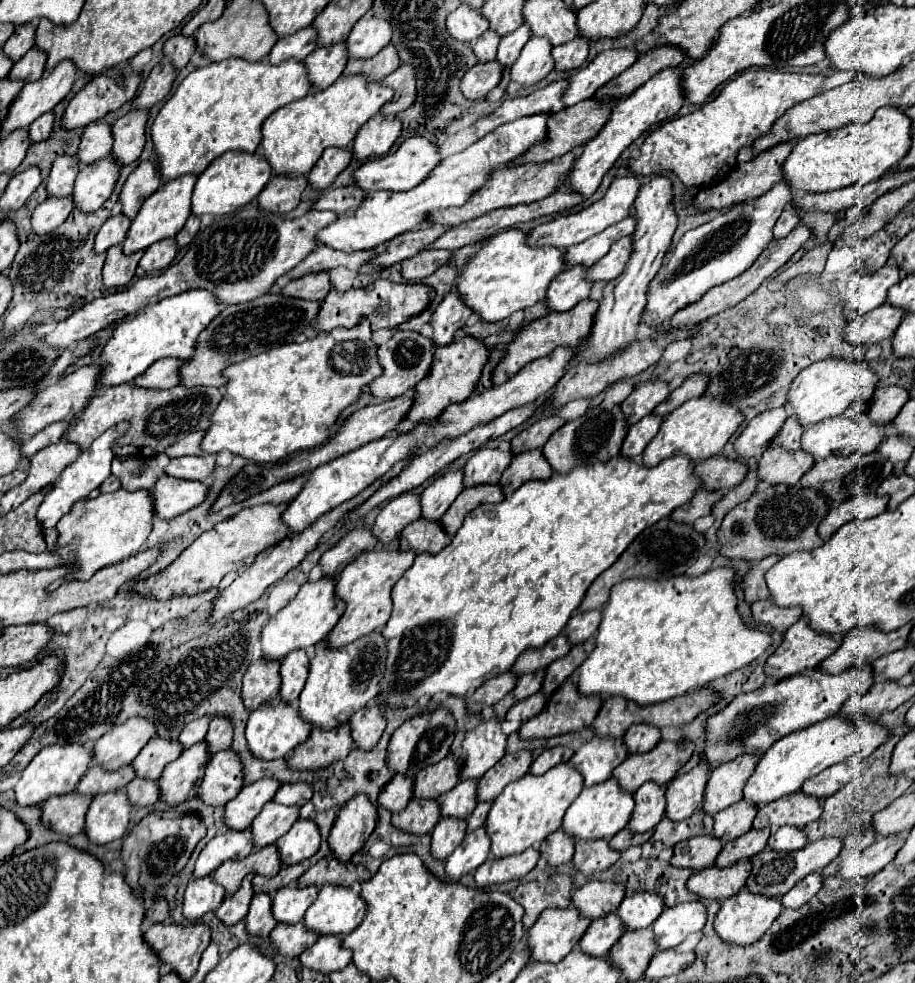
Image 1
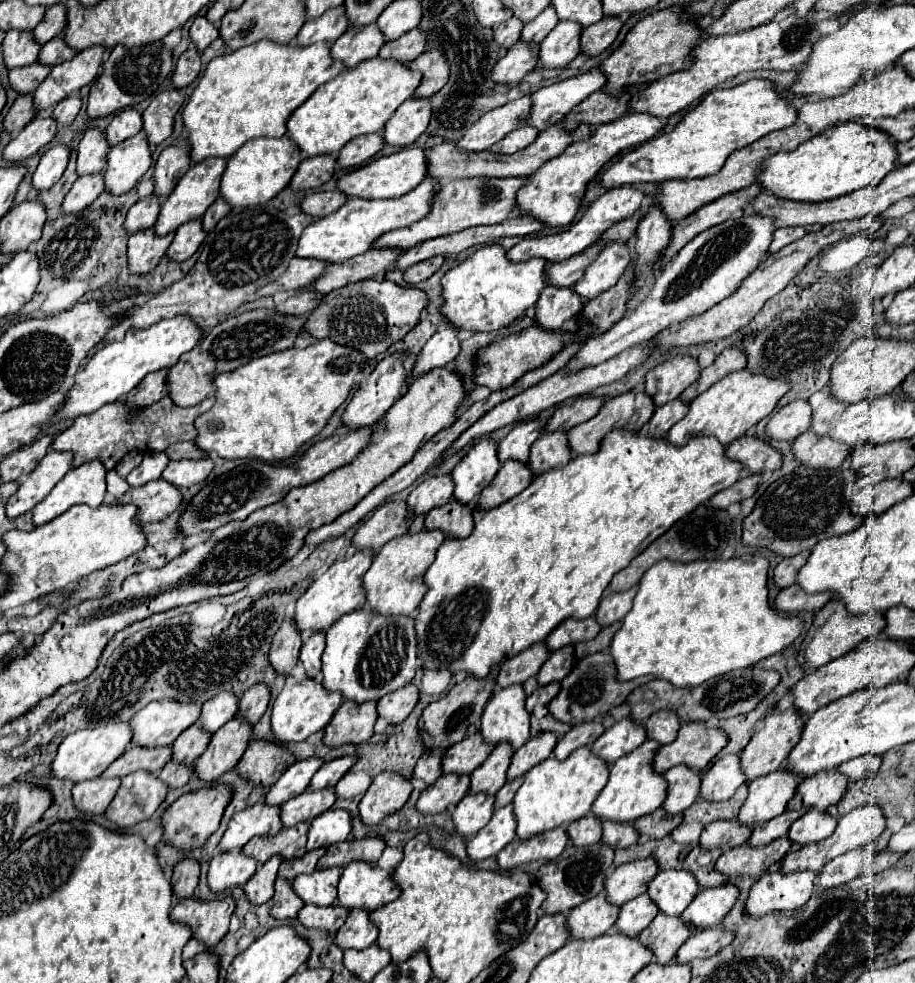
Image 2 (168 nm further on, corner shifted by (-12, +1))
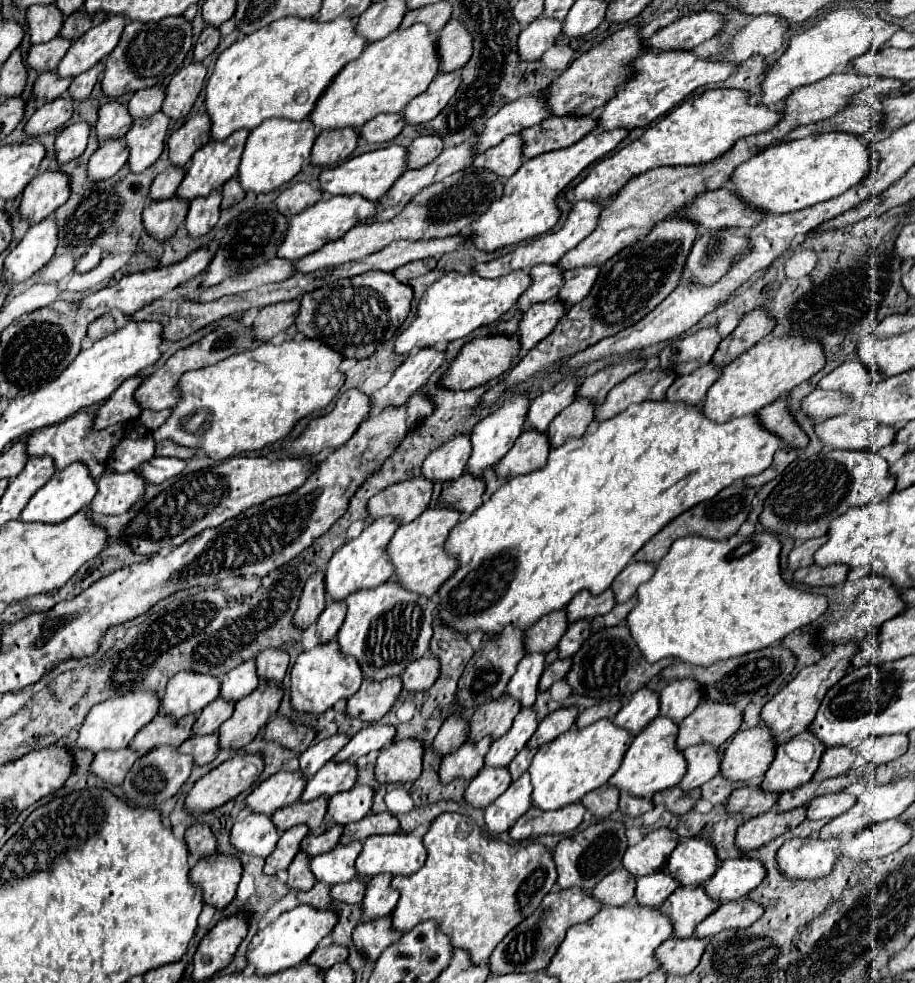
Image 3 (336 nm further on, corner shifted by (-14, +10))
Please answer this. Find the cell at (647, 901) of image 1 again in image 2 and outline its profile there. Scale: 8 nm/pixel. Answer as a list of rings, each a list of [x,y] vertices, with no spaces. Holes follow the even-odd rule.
[[[665,870],[659,872],[647,888],[649,898],[657,904],[659,912],[669,916],[679,916],[695,898],[699,886],[689,872]]]

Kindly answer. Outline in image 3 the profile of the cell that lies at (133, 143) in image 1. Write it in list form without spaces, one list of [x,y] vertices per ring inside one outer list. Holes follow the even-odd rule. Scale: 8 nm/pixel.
[[[193,61],[189,65],[183,65],[167,85],[167,99],[161,111],[171,119],[183,119],[197,101],[205,77],[207,67],[203,63]]]

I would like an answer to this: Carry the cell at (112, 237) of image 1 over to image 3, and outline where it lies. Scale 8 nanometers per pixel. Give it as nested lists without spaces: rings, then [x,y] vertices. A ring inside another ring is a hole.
[[[169,165],[165,171],[161,171],[153,185],[151,185],[151,193],[149,197],[151,199],[171,199],[175,195],[175,189],[179,187],[179,183],[183,181],[185,177],[185,167],[183,169],[175,169],[173,165]]]

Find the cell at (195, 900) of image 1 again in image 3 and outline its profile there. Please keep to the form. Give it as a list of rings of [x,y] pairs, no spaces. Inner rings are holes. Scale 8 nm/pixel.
[[[253,811],[243,815],[231,831],[231,843],[239,851],[257,857],[267,857],[275,849],[279,837],[281,835],[275,829],[271,815],[259,815]]]

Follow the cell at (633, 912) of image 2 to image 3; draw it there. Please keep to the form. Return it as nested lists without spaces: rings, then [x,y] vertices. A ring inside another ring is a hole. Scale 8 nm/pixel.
[[[665,869],[639,877],[637,879],[637,889],[635,889],[635,899],[641,905],[649,907],[661,907],[661,903],[679,887],[679,881],[671,877]]]

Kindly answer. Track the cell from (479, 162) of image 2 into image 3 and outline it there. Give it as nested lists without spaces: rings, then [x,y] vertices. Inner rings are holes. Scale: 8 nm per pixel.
[[[415,137],[407,147],[407,169],[419,169],[433,161],[443,151],[443,141],[439,137]]]

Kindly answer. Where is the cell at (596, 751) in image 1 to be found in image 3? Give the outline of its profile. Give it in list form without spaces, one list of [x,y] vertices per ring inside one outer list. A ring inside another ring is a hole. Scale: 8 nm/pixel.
[[[643,687],[633,693],[633,697],[627,705],[621,707],[621,711],[615,715],[613,723],[629,729],[635,737],[657,715],[659,715],[659,693]]]

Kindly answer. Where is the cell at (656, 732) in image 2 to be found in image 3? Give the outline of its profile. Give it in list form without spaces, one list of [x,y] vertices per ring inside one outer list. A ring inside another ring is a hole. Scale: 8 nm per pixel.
[[[691,677],[683,681],[671,681],[661,689],[661,715],[683,721],[697,709],[701,699],[703,689],[699,681],[693,681]]]

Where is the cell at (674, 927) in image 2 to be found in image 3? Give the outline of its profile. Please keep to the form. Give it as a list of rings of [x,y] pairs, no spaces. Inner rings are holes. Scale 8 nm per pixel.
[[[679,887],[659,909],[669,913],[675,925],[675,937],[691,937],[695,927],[713,913],[717,905],[703,893],[703,887]]]

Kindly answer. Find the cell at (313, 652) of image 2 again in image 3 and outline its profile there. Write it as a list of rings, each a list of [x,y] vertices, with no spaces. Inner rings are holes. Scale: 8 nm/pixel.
[[[327,601],[325,611],[317,619],[319,643],[327,643],[327,641],[331,641],[337,635],[345,613],[347,613],[345,601]]]

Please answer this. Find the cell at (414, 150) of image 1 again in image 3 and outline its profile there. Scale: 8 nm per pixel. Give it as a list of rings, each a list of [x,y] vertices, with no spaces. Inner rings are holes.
[[[389,145],[381,147],[363,155],[357,155],[337,167],[323,169],[319,175],[319,189],[329,195],[361,195],[367,197],[367,201],[381,199],[391,185],[401,177],[405,171],[405,147],[401,145]]]

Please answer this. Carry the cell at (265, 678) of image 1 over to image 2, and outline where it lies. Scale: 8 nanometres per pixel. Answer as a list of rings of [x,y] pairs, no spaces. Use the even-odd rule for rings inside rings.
[[[285,620],[277,630],[277,634],[273,636],[269,648],[269,664],[277,674],[289,676],[297,664],[299,650],[301,650],[301,634],[297,632],[291,620]]]

